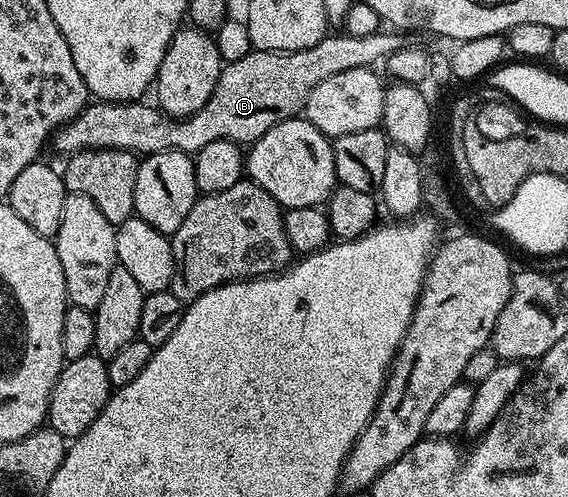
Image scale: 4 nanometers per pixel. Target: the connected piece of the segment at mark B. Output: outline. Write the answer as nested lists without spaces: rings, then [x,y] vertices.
[[[381,28],[373,36],[349,36],[345,32],[331,32],[323,37],[320,42],[313,44],[313,48],[305,48],[304,50],[294,50],[293,52],[285,52],[284,50],[257,50],[252,49],[251,53],[241,56],[241,60],[233,60],[226,63],[223,70],[219,73],[217,80],[217,88],[213,88],[213,96],[209,96],[209,100],[197,112],[193,112],[187,118],[170,118],[169,115],[163,113],[162,110],[156,108],[154,105],[143,106],[142,101],[137,102],[101,102],[98,100],[92,101],[90,104],[84,106],[83,111],[78,114],[71,122],[66,122],[60,130],[55,132],[53,139],[53,146],[63,153],[63,156],[70,156],[81,152],[82,150],[128,150],[129,153],[136,156],[146,156],[155,153],[165,152],[166,150],[180,150],[181,152],[194,156],[198,154],[201,148],[205,148],[205,144],[209,144],[213,140],[229,140],[236,144],[250,144],[256,142],[261,136],[265,136],[265,132],[269,132],[269,128],[273,128],[277,124],[281,124],[285,120],[294,118],[303,114],[303,106],[309,100],[309,92],[313,92],[313,88],[317,88],[317,84],[321,84],[321,80],[329,80],[329,76],[333,76],[337,72],[349,72],[349,68],[375,68],[378,67],[390,54],[403,49],[404,39],[398,38],[400,35],[386,34],[386,29]]]

